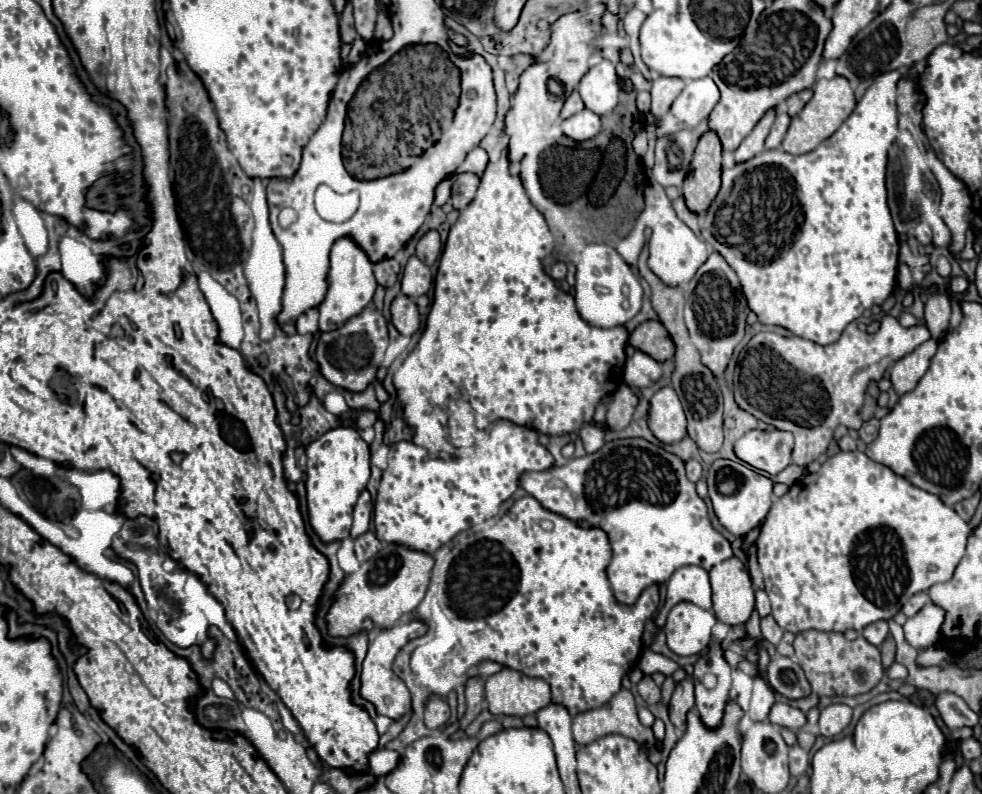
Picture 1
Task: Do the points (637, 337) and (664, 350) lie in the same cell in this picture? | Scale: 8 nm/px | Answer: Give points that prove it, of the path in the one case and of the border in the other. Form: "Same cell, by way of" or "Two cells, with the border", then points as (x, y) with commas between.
Same cell, by way of (651, 348)

